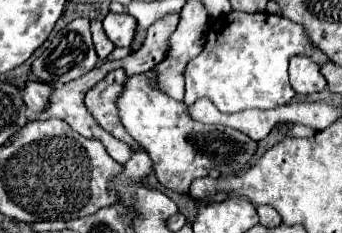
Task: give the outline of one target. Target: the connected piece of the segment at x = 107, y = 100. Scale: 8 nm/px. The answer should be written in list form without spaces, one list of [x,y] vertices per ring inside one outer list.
[[[112,69],[102,81],[98,81],[84,97],[84,105],[88,113],[98,121],[98,125],[114,135],[116,139],[124,141],[132,151],[142,149],[128,133],[122,129],[122,123],[118,121],[118,113],[114,109],[114,97],[118,95],[118,89],[122,89],[122,81],[126,81],[124,69]]]

